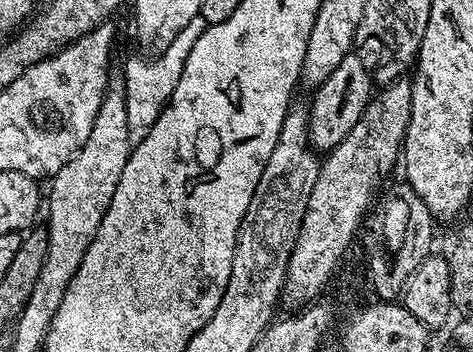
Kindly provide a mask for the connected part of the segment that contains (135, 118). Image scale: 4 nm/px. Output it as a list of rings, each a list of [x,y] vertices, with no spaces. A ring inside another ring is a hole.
[[[201,17],[190,19],[178,35],[165,49],[159,50],[155,55],[144,55],[148,57],[132,57],[124,65],[122,76],[124,78],[124,94],[126,95],[126,123],[128,124],[128,135],[132,142],[146,139],[150,135],[150,127],[158,123],[162,111],[172,98],[174,87],[178,79],[182,79],[182,67],[186,67],[186,55],[190,55],[190,47],[198,43],[198,35],[202,35],[205,23]]]

